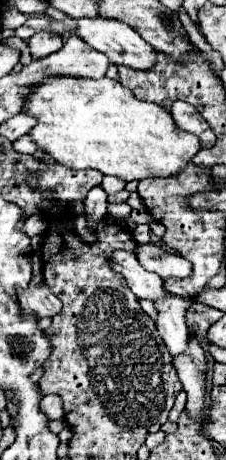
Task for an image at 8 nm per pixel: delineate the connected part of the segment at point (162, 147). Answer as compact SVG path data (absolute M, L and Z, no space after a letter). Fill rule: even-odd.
M49 77L31 87L23 103L23 113L37 119L37 125L29 131L33 143L53 157L61 165L123 165L123 179L145 179L145 177L169 177L177 173L191 157L201 149L199 139L175 127L173 117L167 109L155 103L139 101L119 81L109 77L103 79L75 79L75 77Z

